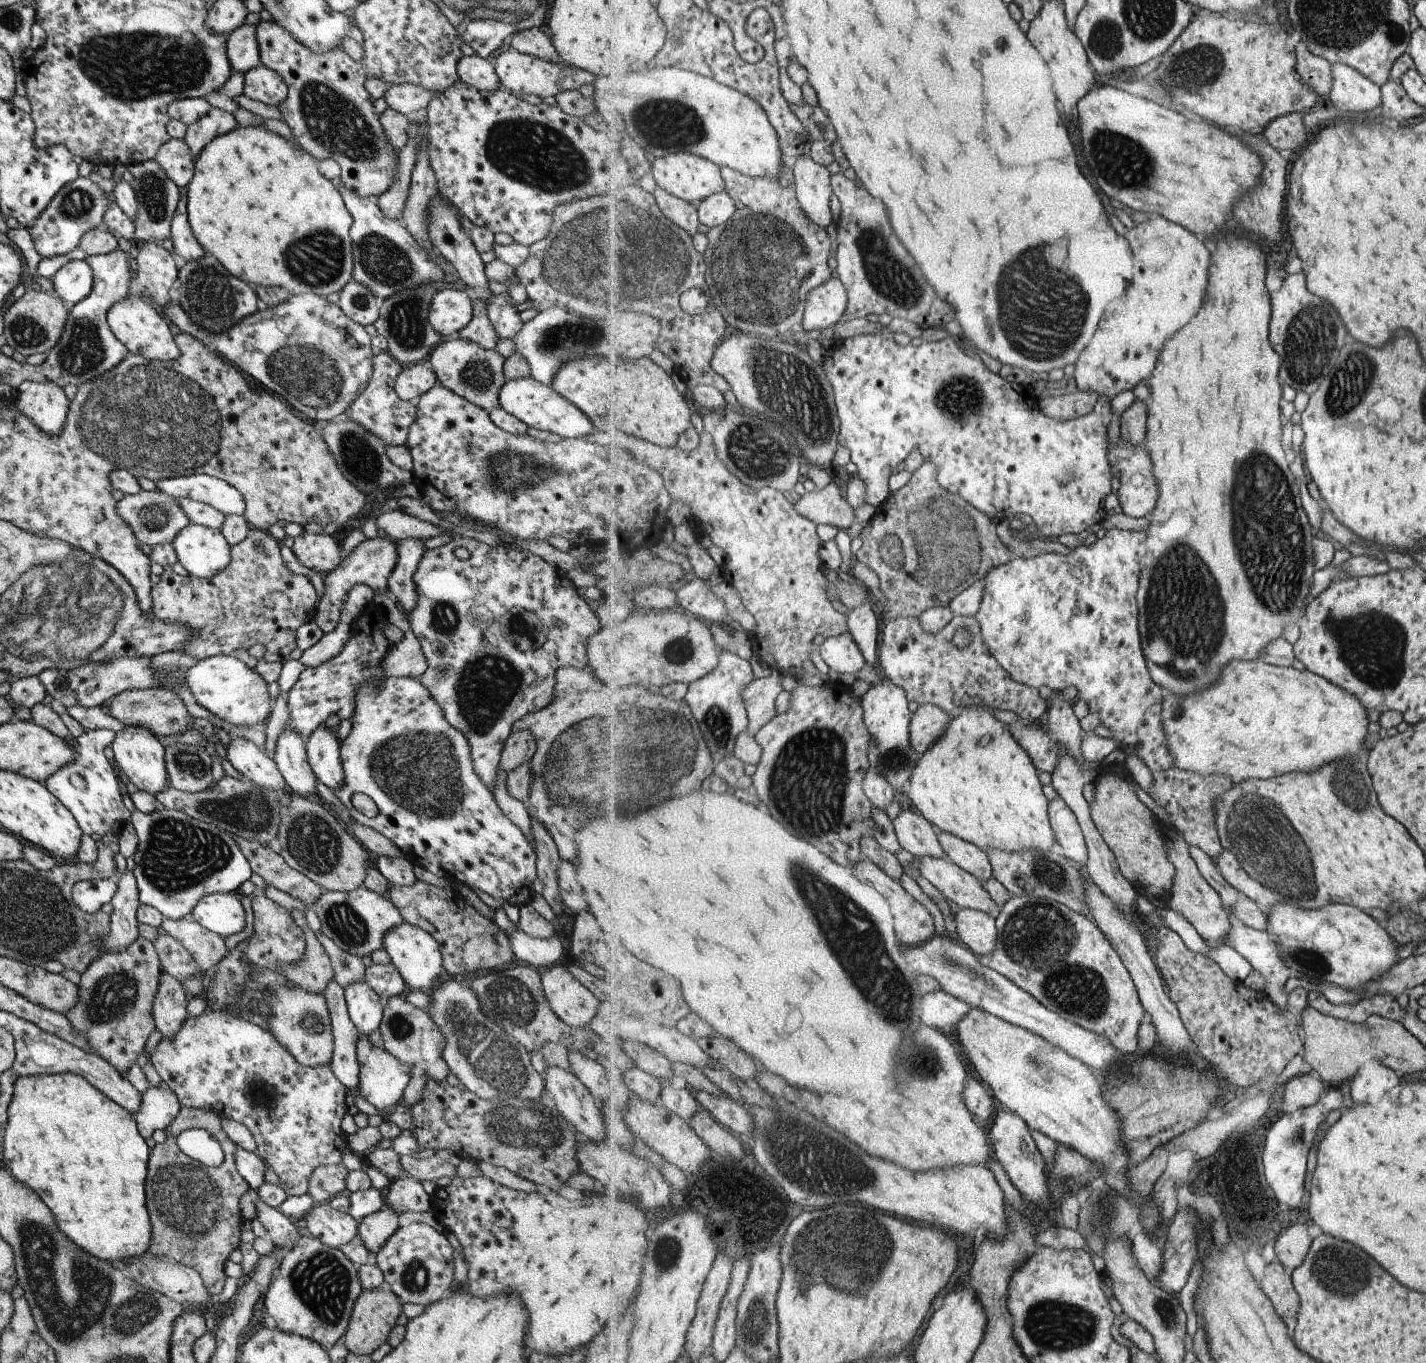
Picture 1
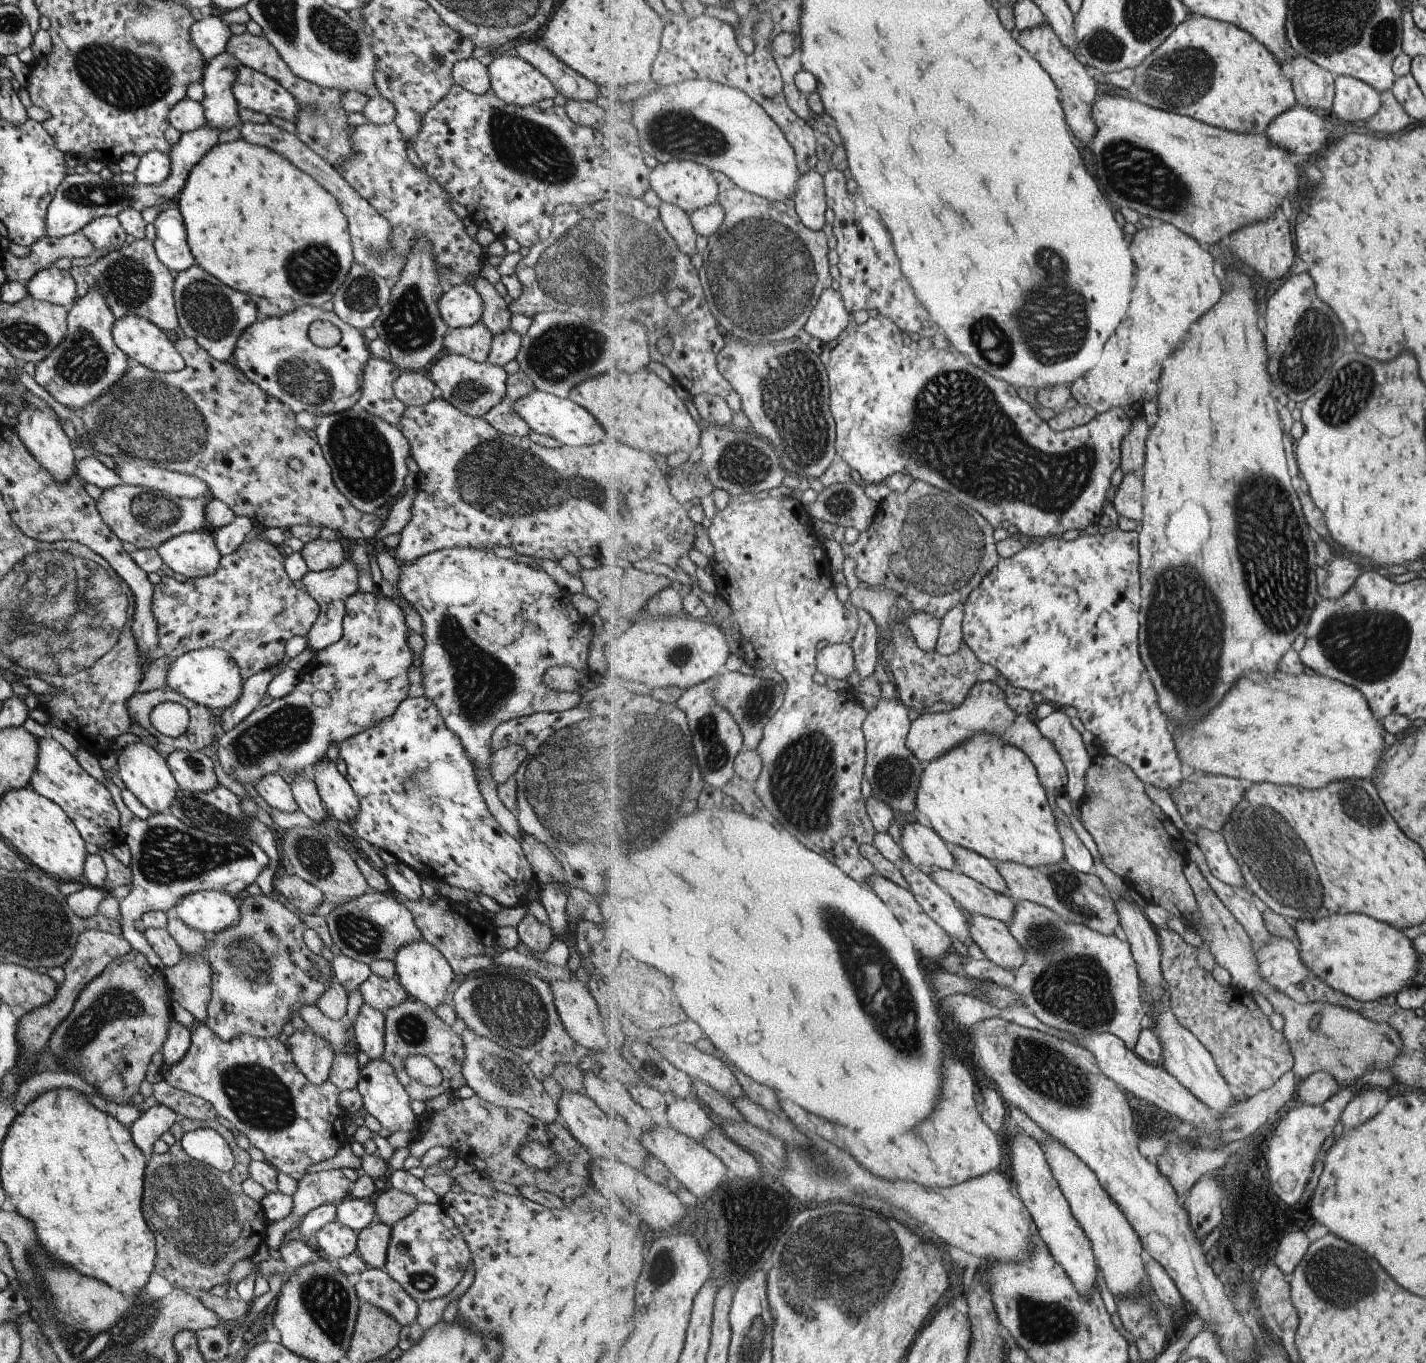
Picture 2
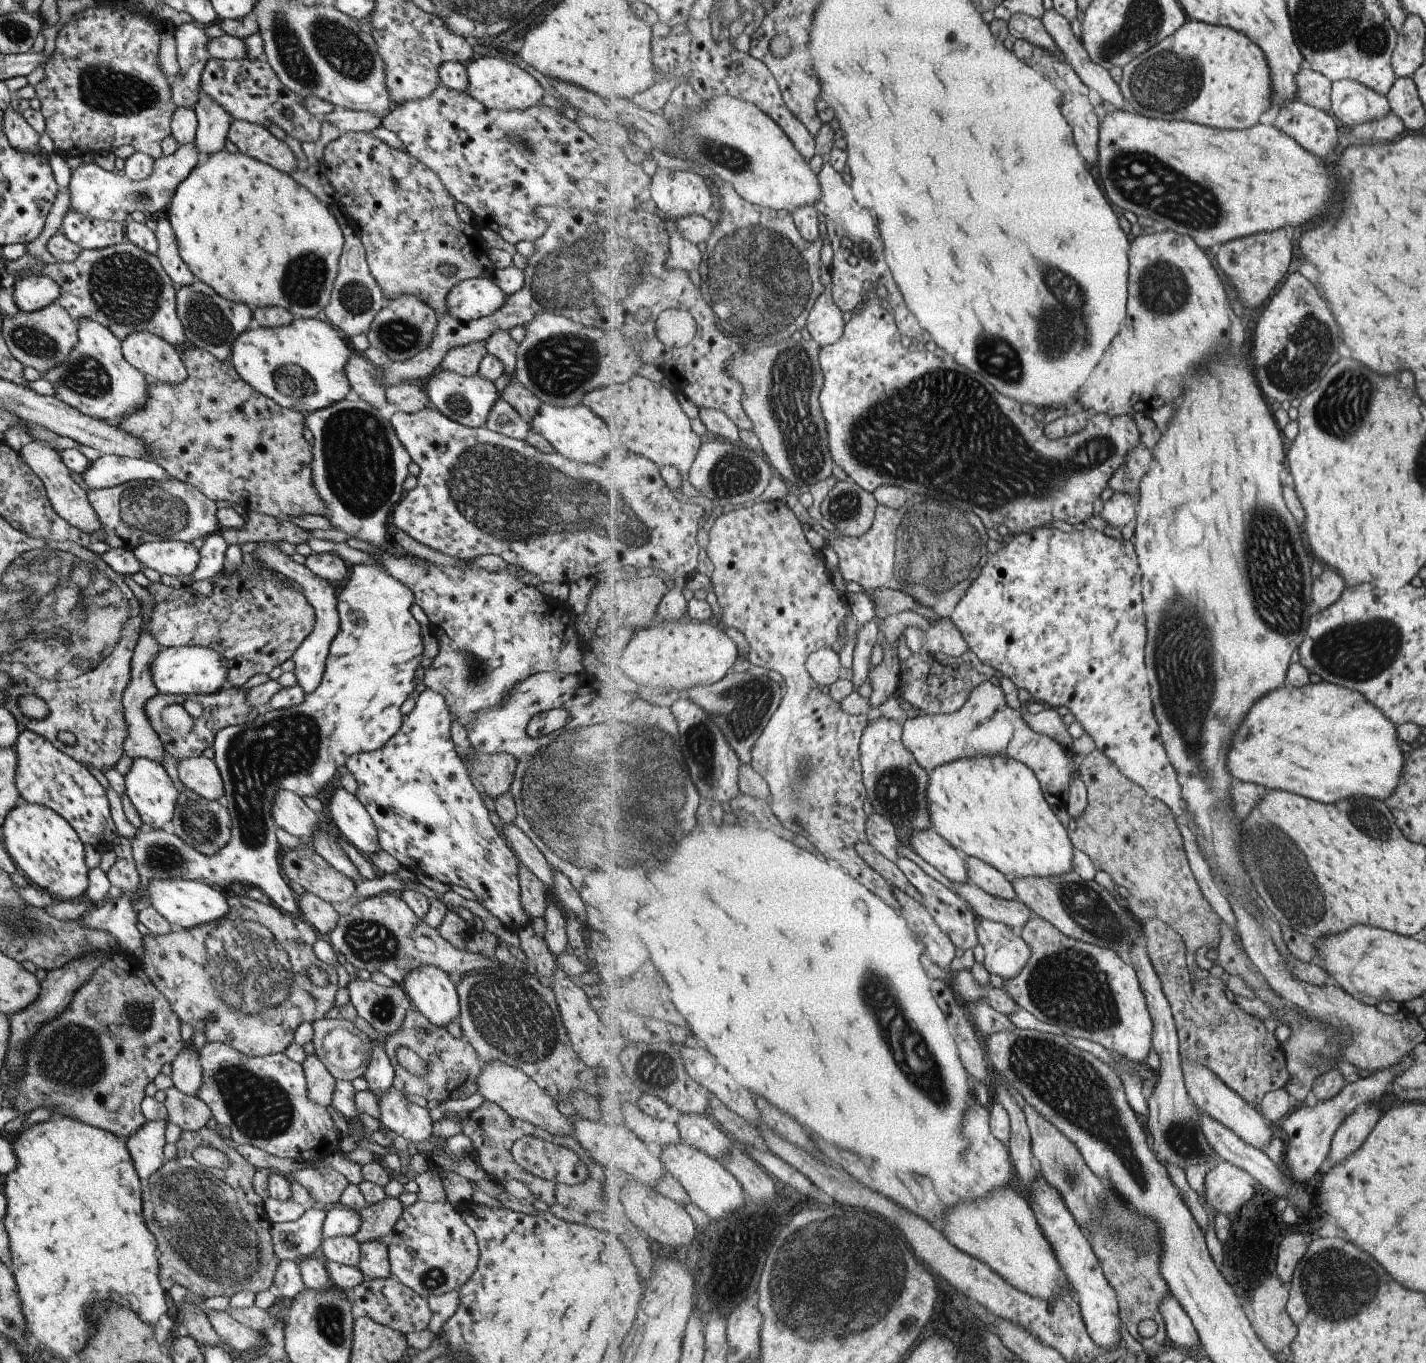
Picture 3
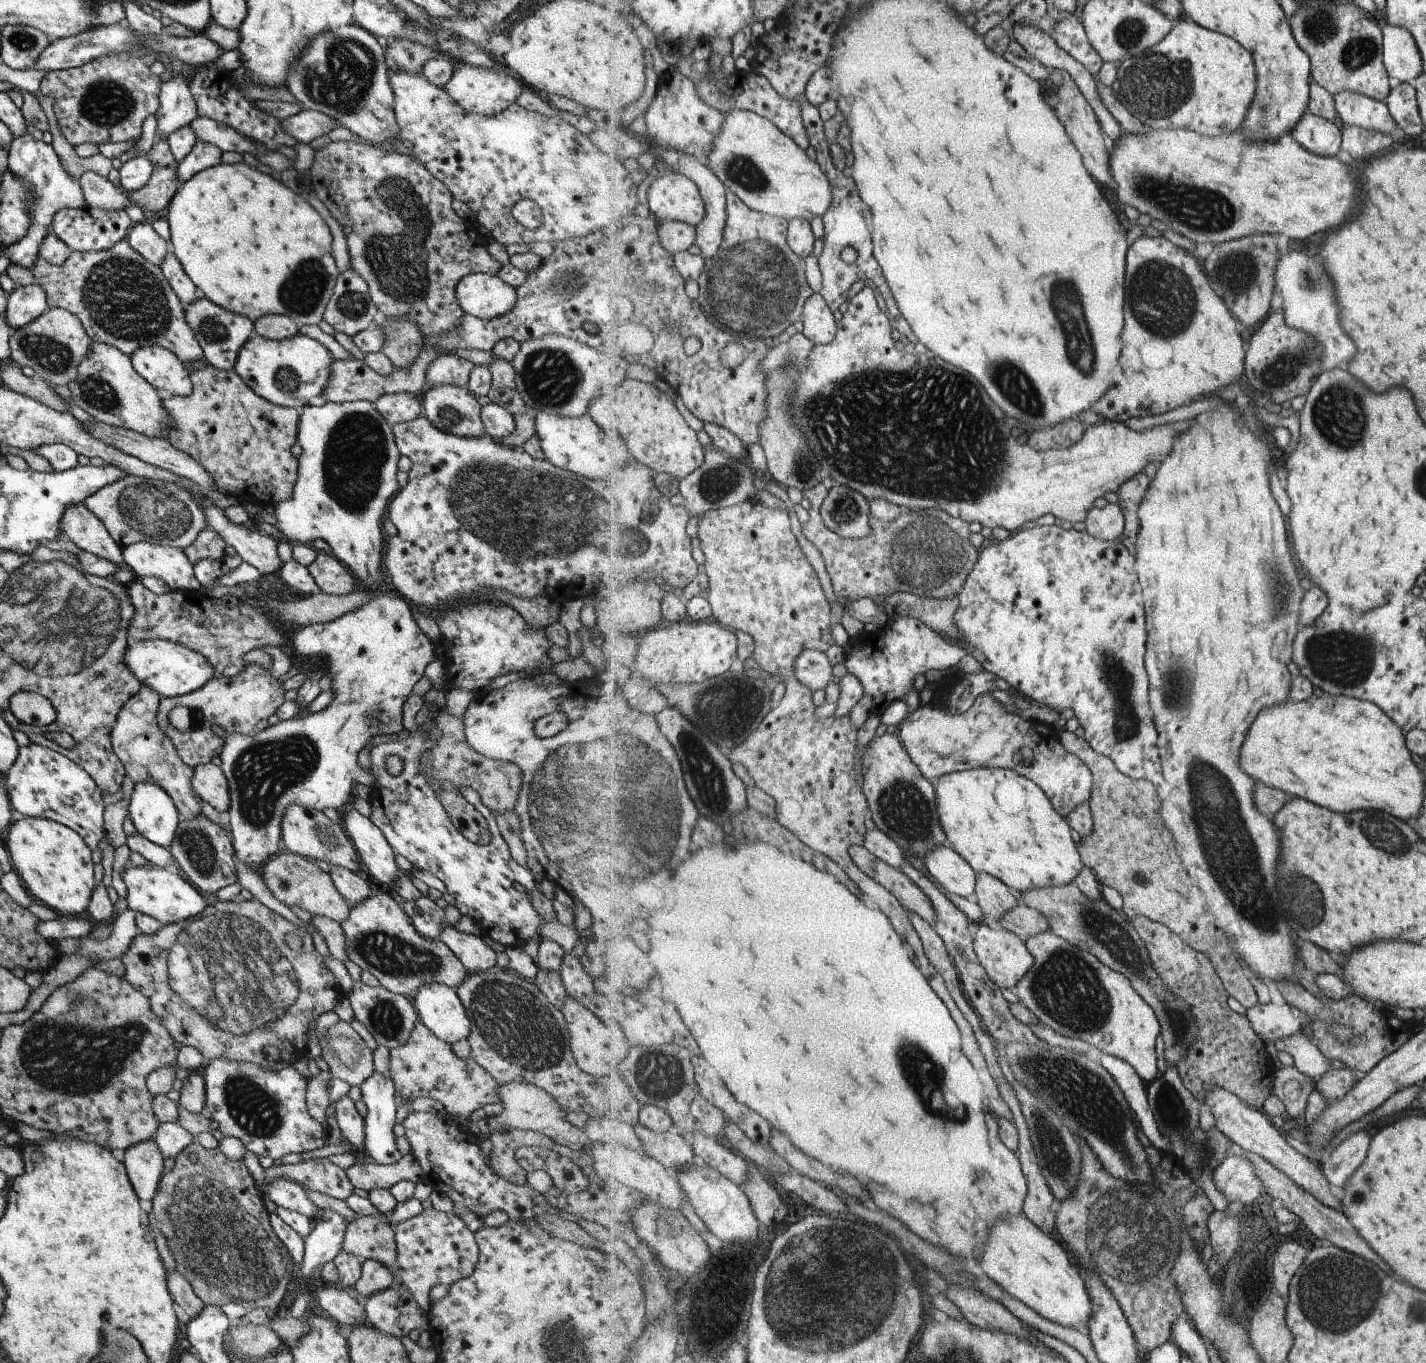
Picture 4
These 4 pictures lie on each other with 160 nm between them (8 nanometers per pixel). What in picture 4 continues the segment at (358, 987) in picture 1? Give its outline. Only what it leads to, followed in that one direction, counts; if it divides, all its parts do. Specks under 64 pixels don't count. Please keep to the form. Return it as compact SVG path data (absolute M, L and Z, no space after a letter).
M373 1071L358 1087L360 1088L360 1099L366 1106L366 1113L363 1116L365 1152L377 1164L385 1165L393 1163L400 1157L395 1147L395 1137L391 1132L395 1124L395 1109L397 1104L394 1082L391 1077L383 1076L383 1074Z

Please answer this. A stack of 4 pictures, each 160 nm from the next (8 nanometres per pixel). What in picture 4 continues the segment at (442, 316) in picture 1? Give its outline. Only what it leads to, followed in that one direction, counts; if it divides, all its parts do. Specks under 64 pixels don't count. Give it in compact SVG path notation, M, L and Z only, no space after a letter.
M486 271L460 278L454 293L465 315L485 320L505 314L516 301L516 289Z

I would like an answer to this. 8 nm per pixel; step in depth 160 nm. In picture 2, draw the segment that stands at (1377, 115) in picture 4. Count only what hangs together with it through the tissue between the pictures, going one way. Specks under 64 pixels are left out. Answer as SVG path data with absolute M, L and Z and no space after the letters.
M1351 75L1336 77L1336 95L1332 111L1341 121L1364 125L1382 108L1382 96L1374 86Z

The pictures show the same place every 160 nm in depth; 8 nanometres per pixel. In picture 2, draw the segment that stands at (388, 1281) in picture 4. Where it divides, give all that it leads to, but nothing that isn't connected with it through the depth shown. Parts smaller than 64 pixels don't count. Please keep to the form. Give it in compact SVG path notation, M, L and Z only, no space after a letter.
M374 1220L357 1232L356 1250L367 1267L383 1270L390 1232L391 1227L379 1220Z

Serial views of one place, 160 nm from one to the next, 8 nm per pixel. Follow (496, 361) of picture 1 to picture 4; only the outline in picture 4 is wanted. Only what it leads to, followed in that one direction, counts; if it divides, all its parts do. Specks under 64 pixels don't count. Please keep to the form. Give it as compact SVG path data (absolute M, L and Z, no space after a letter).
M435 385L423 394L423 416L437 430L457 437L480 437L484 428L479 402L467 388Z

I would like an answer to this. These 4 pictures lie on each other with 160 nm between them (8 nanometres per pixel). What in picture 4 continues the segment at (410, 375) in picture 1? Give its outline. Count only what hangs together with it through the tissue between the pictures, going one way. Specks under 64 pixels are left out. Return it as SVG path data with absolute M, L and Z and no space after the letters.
M385 393L379 396L372 405L390 428L398 422L407 422L421 414L421 406L413 393Z

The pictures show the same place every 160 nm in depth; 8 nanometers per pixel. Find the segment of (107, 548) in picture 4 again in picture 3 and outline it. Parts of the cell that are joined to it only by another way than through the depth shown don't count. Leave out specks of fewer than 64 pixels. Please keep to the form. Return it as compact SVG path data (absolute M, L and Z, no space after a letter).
M27 439L26 444L21 446L20 457L29 466L42 486L44 487L44 492L46 498L48 499L51 510L63 520L67 522L69 526L77 530L81 530L83 534L92 539L92 535L96 531L102 531L101 522L96 518L95 512L91 509L89 502L86 498L86 492L81 490L75 482L71 479L71 472L63 466L59 454L53 448L49 448L45 442L39 442L39 440Z

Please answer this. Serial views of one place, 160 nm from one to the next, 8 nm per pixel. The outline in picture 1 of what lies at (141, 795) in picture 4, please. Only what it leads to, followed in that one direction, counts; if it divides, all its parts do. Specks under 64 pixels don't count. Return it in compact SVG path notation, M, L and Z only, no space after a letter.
M127 725L121 727L108 745L112 750L113 759L139 791L152 796L167 786L167 775L164 767L164 748L157 741L156 736L142 726Z

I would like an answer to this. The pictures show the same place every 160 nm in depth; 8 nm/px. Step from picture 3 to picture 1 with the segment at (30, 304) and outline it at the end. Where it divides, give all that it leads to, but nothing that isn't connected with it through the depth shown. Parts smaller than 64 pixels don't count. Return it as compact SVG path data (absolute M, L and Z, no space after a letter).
M73 259L48 279L63 304L70 306L85 298L92 287L92 270L83 259Z

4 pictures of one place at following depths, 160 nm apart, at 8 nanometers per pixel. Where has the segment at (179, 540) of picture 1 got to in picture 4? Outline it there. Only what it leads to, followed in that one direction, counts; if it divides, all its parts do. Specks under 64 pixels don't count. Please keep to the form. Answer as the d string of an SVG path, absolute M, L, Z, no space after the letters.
M141 541L121 548L121 554L136 580L153 576L176 591L197 591L200 587L192 564L180 548Z

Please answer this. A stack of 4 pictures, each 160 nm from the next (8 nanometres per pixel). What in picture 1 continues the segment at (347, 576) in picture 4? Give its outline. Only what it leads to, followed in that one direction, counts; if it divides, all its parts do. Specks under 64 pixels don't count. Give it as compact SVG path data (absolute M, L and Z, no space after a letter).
M303 532L294 537L290 549L299 564L321 574L330 573L341 561L339 543L329 535Z

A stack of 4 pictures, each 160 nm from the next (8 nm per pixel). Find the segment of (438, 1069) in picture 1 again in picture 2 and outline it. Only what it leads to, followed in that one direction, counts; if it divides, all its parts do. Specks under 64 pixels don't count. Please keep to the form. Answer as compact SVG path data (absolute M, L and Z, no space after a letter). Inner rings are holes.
M407 997L402 1003L387 1009L384 1015L384 1033L382 1059L388 1062L395 1071L397 1080L401 1083L410 1100L425 1102L438 1094L452 1093L461 1085L466 1084L460 1071L464 1053L460 1036L451 1031L451 1027L445 1021L439 1020L433 1011L421 1001ZM423 1055L439 1069L441 1082L434 1087L426 1087L419 1081L413 1080L402 1067L406 1056Z

